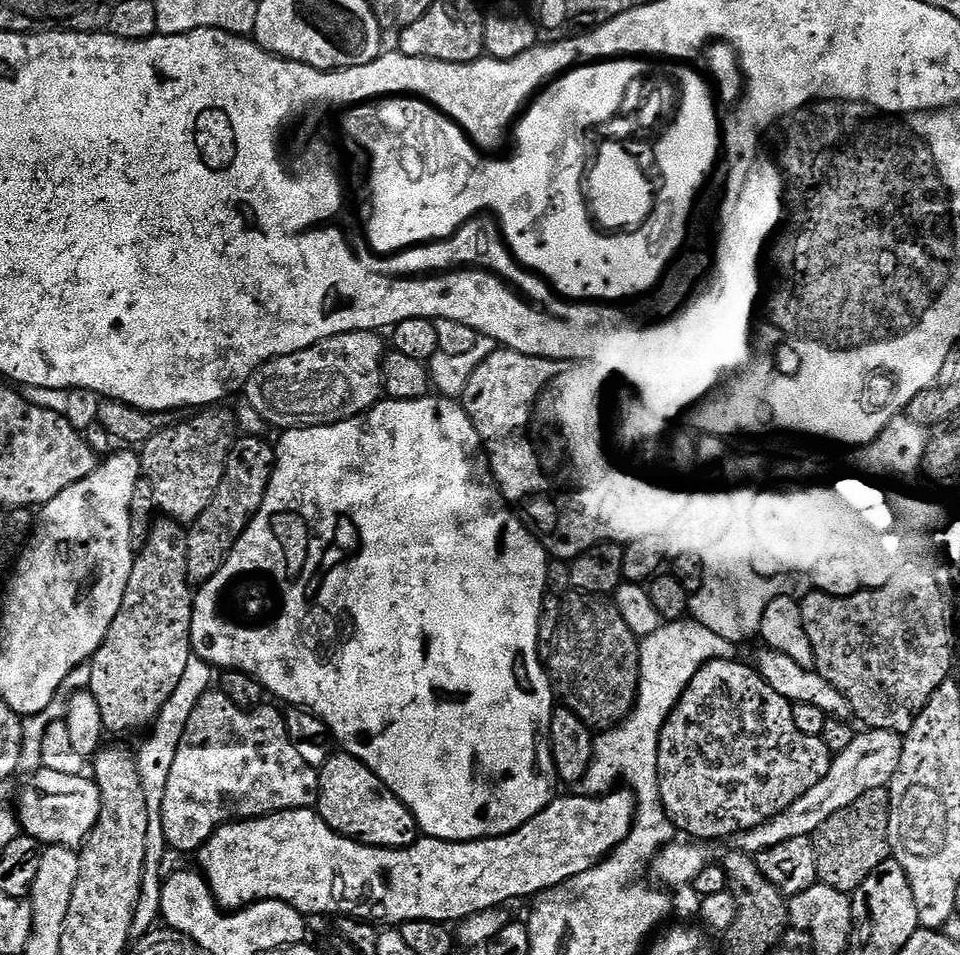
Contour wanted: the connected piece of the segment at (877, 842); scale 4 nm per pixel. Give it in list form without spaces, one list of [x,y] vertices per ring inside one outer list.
[[[888,788],[870,790],[858,798],[858,802],[850,802],[838,814],[830,814],[822,826],[813,832],[814,866],[816,879],[826,886],[834,886],[834,890],[855,892],[884,860],[889,859],[888,835],[890,834],[890,802]]]

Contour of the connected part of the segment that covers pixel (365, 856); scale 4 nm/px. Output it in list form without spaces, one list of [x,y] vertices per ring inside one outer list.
[[[613,790],[608,795],[602,796],[582,796],[579,794],[573,794],[573,796],[560,796],[557,795],[555,799],[553,799],[551,804],[547,804],[541,812],[535,816],[534,818],[530,818],[521,828],[518,830],[514,830],[510,834],[506,834],[505,836],[492,836],[489,840],[466,840],[463,842],[457,842],[455,840],[434,840],[431,838],[420,838],[417,839],[415,844],[410,845],[409,848],[375,848],[374,846],[370,846],[369,844],[360,844],[357,840],[351,840],[350,838],[346,838],[342,834],[338,834],[335,830],[333,830],[322,817],[320,817],[319,812],[310,809],[310,808],[295,808],[294,810],[290,810],[289,812],[271,812],[269,816],[257,816],[255,818],[241,818],[235,822],[229,822],[226,824],[221,824],[219,828],[217,828],[216,832],[212,837],[204,843],[203,848],[199,849],[198,857],[200,856],[200,865],[198,865],[199,871],[202,873],[205,880],[208,881],[208,889],[212,891],[212,896],[216,899],[216,903],[220,905],[221,909],[224,910],[235,910],[238,908],[247,908],[250,904],[256,904],[260,900],[281,900],[282,902],[286,902],[290,906],[294,906],[294,910],[298,910],[299,912],[303,912],[305,917],[312,918],[312,916],[320,916],[323,912],[336,912],[335,914],[339,914],[341,917],[355,917],[358,920],[365,920],[369,922],[375,922],[380,926],[399,926],[404,923],[405,920],[438,920],[441,922],[459,922],[464,920],[467,916],[473,916],[474,914],[478,914],[479,912],[485,912],[486,910],[490,910],[491,908],[499,908],[501,906],[508,906],[508,903],[511,900],[520,900],[523,896],[536,896],[539,897],[541,894],[547,893],[549,890],[555,890],[561,886],[567,885],[571,882],[575,876],[581,876],[586,870],[590,870],[595,866],[595,864],[600,863],[601,860],[607,858],[612,851],[615,850],[616,847],[619,846],[620,843],[624,841],[626,838],[626,834],[630,832],[632,829],[632,819],[636,817],[636,802],[633,796],[633,793],[628,790],[623,790],[624,792],[620,792],[620,790]]]

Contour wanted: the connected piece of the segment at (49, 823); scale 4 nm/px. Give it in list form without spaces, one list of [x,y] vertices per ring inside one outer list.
[[[39,767],[31,773],[32,776],[29,780],[24,780],[16,788],[16,804],[14,803],[14,811],[20,821],[20,827],[22,829],[23,835],[34,836],[37,838],[42,838],[45,845],[57,844],[60,848],[73,848],[73,850],[79,849],[83,845],[84,839],[90,834],[90,830],[96,824],[96,817],[98,815],[98,793],[96,791],[96,782],[92,779],[91,775],[81,774],[75,776],[74,774],[62,774],[61,776],[55,770],[46,769],[44,767]]]

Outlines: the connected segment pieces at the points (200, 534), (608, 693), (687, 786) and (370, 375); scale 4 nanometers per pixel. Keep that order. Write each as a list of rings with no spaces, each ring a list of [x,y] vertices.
[[[241,435],[233,444],[224,463],[222,482],[214,498],[210,498],[210,506],[206,506],[206,510],[202,510],[202,514],[198,514],[198,518],[187,529],[186,570],[189,584],[199,586],[214,578],[214,574],[222,570],[238,538],[242,538],[248,523],[255,520],[278,464],[277,449],[273,445],[271,448],[267,442],[267,439],[259,436]]]
[[[573,595],[563,601],[560,622],[556,628],[556,642],[550,660],[546,662],[549,679],[555,699],[576,715],[586,727],[593,730],[607,730],[623,723],[631,714],[639,686],[639,648],[638,638],[622,622],[615,603],[604,598]]]
[[[736,658],[712,660],[697,670],[693,680],[686,686],[677,702],[676,708],[669,714],[664,729],[661,731],[657,764],[660,797],[668,809],[668,816],[676,816],[676,812],[680,812],[680,820],[684,820],[683,835],[696,842],[717,842],[716,840],[724,840],[727,836],[735,838],[741,832],[762,826],[762,822],[782,814],[782,810],[786,810],[794,802],[798,802],[798,798],[802,798],[802,794],[806,794],[806,790],[814,790],[814,786],[818,786],[818,782],[822,782],[822,778],[826,778],[832,765],[833,753],[828,752],[827,746],[823,744],[825,741],[802,734],[798,730],[798,726],[794,726],[792,701],[782,698],[782,694],[770,690],[770,686],[761,678],[759,671],[752,669],[751,672],[746,665],[739,664],[739,662],[740,660]]]
[[[347,332],[319,340],[300,352],[268,360],[253,372],[242,389],[243,395],[273,429],[317,428],[360,416],[378,403],[384,391],[382,365],[386,344],[378,337],[376,332]]]

